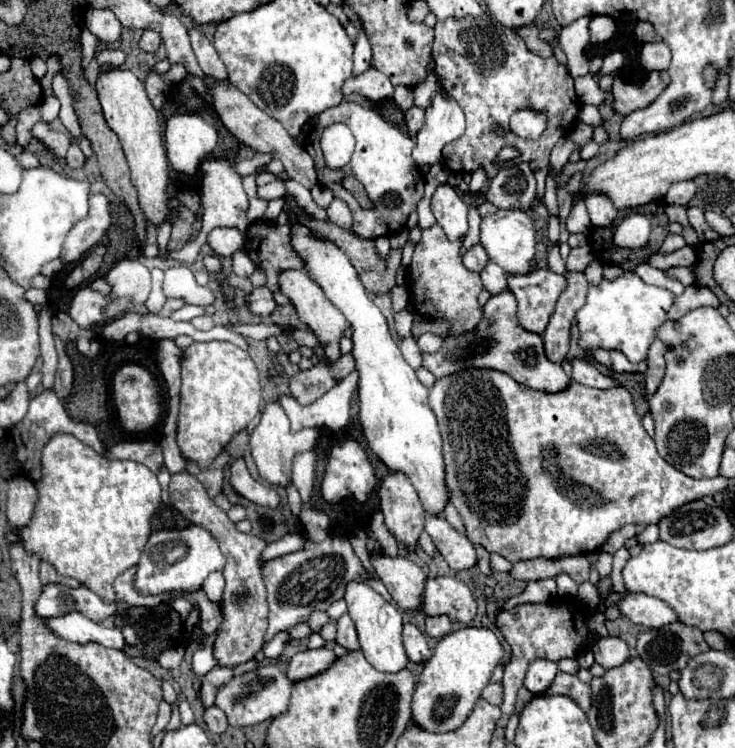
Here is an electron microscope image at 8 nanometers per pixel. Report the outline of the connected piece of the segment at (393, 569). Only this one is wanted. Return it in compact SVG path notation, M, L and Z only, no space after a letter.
M372 555L370 557L378 579L390 591L398 609L406 613L418 613L424 605L424 571L406 557L386 557Z

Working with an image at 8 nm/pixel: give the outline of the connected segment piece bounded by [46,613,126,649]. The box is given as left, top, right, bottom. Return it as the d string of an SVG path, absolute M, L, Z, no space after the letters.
M66 613L66 615L52 617L46 623L58 637L66 641L74 641L74 643L94 641L112 649L122 649L126 645L122 631L118 627L94 623L82 613Z

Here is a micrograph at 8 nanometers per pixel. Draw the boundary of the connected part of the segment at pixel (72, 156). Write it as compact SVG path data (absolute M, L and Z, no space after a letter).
M72 143L72 147L68 149L68 155L66 155L66 163L68 163L70 167L78 169L78 167L84 167L84 161L86 161L86 159L84 159L80 147L78 147L76 143Z

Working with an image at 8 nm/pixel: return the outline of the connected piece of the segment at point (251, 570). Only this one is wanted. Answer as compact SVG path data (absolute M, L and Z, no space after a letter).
M188 471L174 473L168 491L170 491L172 505L190 523L208 529L216 537L220 551L226 557L226 567L222 571L226 577L226 589L222 595L224 621L222 621L218 637L214 641L214 659L218 665L234 669L236 665L254 659L254 655L264 645L264 635L266 635L266 627L268 627L268 621L266 621L268 601L266 601L266 587L264 587L262 573L260 573L260 553L266 547L266 543L260 537L238 531L236 525L228 519L226 511L222 511L220 507L214 505L214 501L206 495L200 481L194 475L190 475Z

